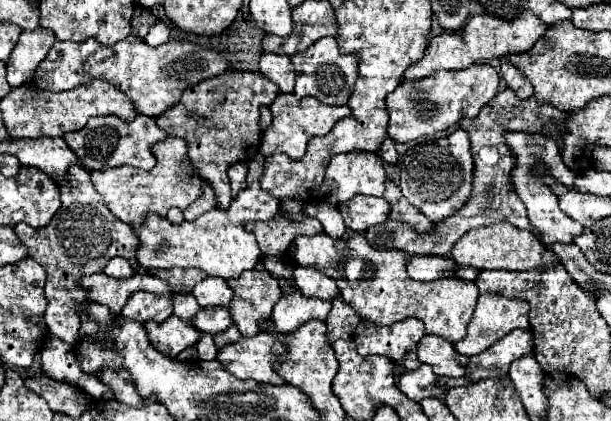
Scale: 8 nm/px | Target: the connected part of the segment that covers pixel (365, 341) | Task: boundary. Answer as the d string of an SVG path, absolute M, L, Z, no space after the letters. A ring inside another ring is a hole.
M406 318L392 326L376 326L368 320L362 320L354 332L354 342L360 356L382 354L398 366L410 370L420 366L416 348L424 334L424 326L416 318Z

